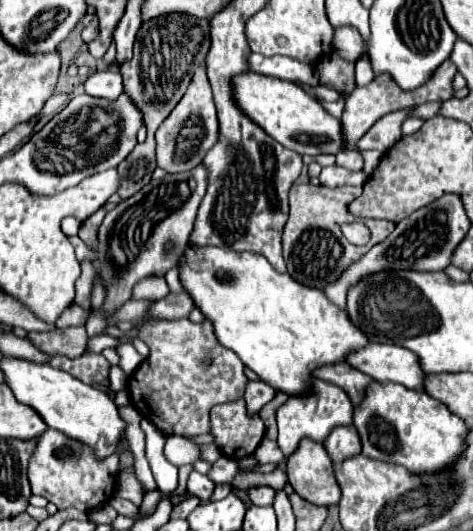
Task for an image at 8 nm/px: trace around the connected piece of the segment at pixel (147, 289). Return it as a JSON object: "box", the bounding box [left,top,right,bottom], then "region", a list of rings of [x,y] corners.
{"box":[134,278,168,302],"region":[[[146,278],[146,282],[140,282],[138,286],[134,286],[134,298],[136,300],[150,300],[150,302],[158,302],[164,296],[168,296],[168,284],[164,278]]]}

